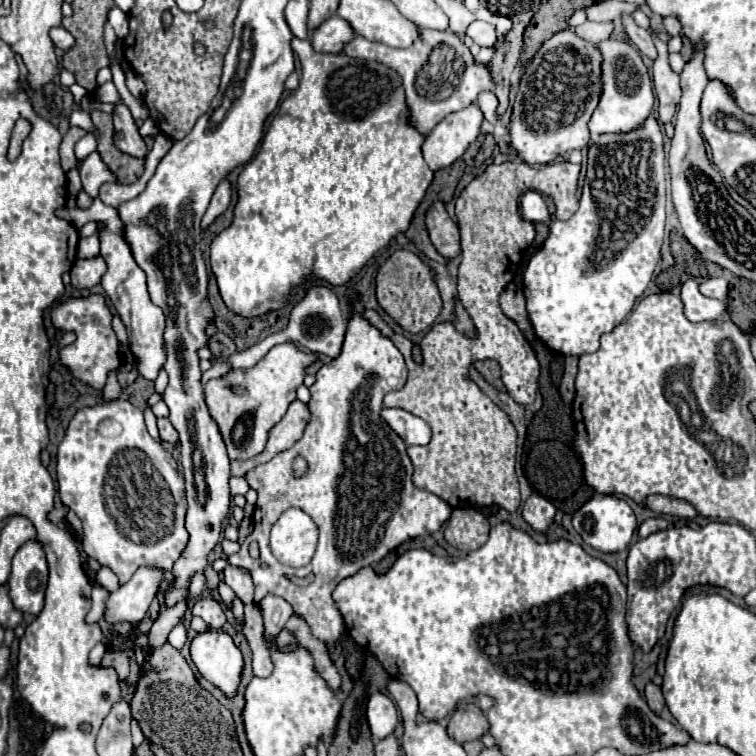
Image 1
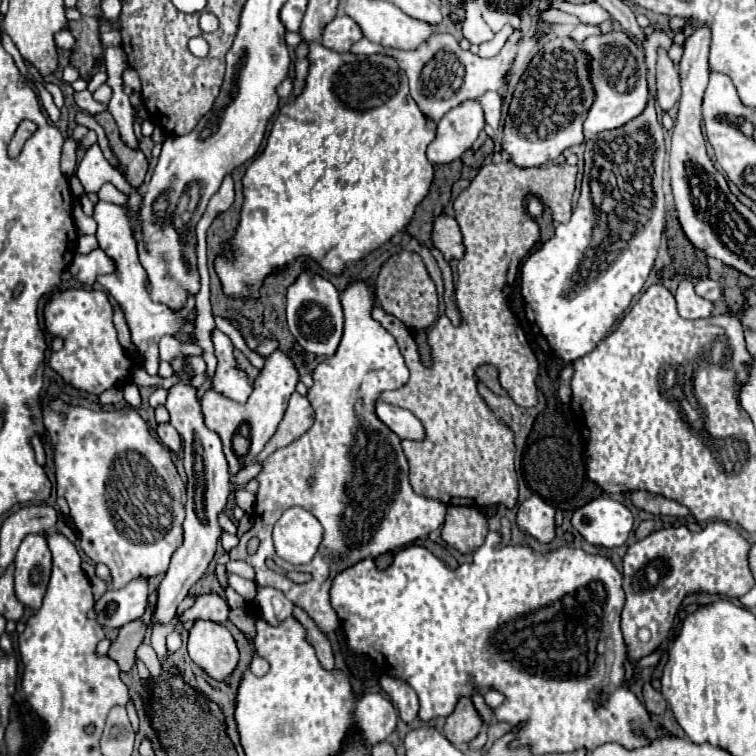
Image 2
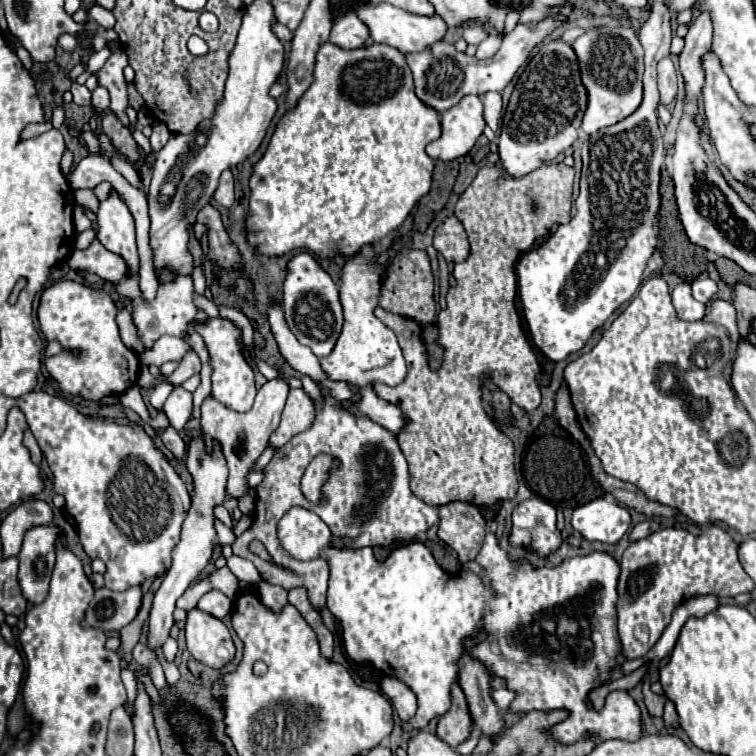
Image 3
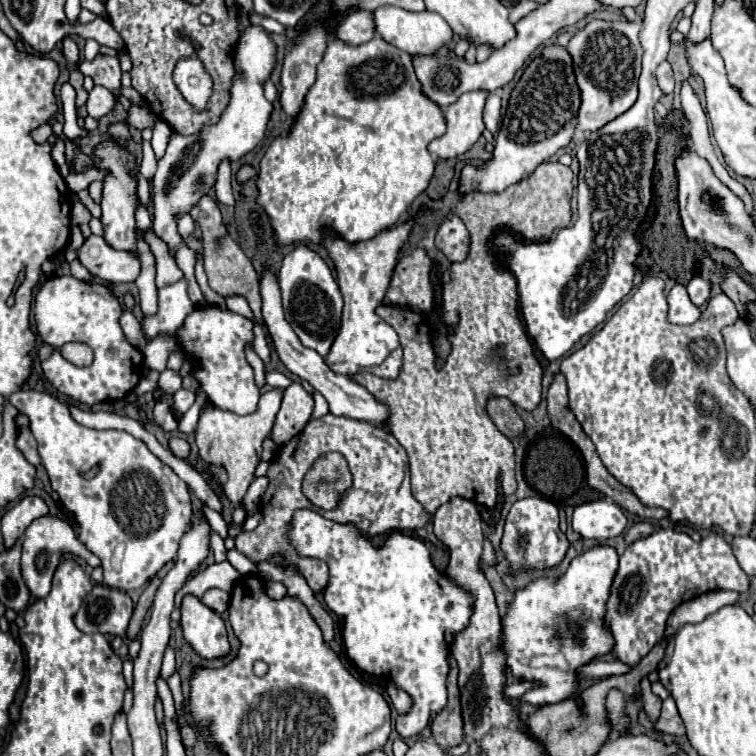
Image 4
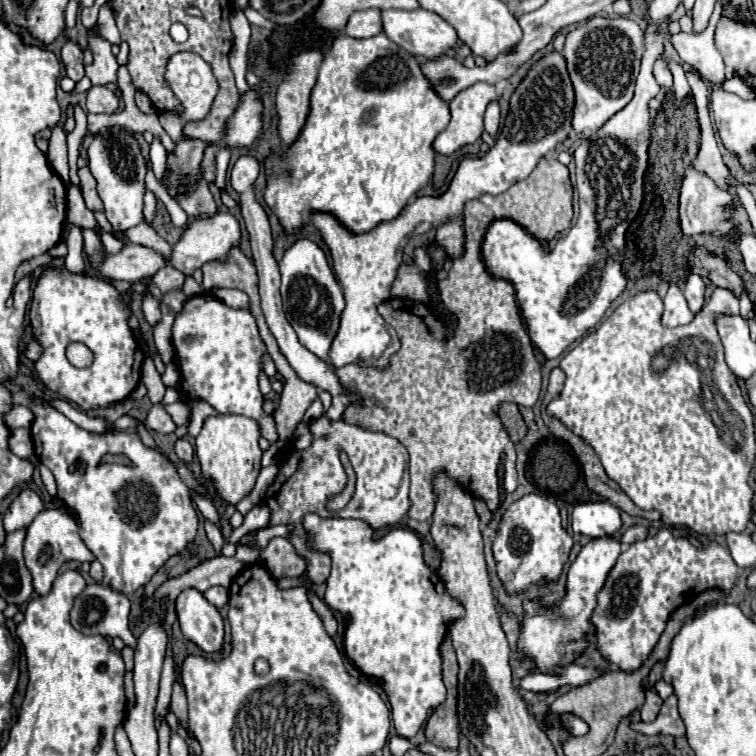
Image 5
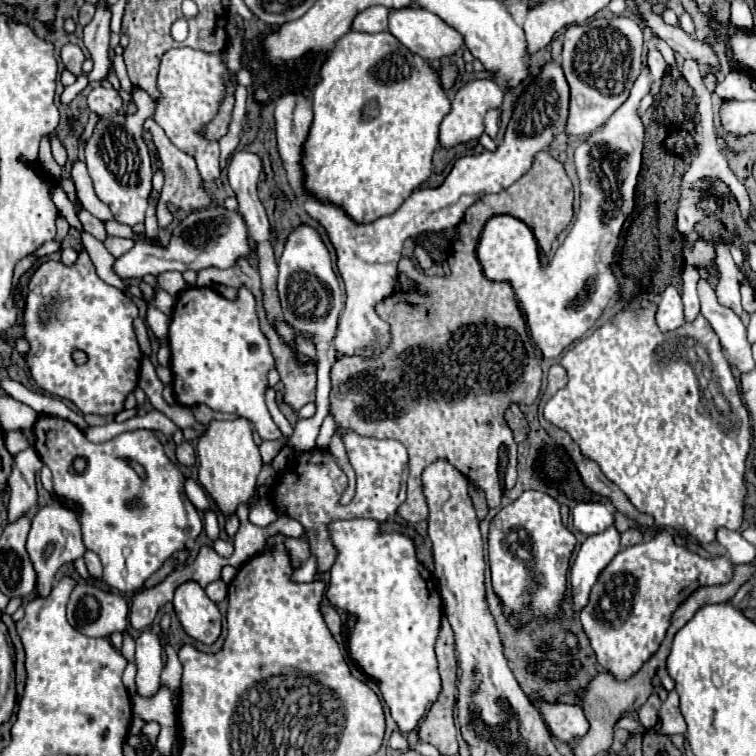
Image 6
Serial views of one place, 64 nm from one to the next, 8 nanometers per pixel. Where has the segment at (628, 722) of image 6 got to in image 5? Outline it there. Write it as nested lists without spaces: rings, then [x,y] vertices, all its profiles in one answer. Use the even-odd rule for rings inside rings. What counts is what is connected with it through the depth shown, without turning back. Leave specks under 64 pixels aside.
[[[670,694],[670,696],[664,700],[662,710],[660,710],[656,722],[631,722],[630,727],[634,731],[648,736],[670,734],[670,736],[676,736],[676,738],[678,738],[678,736],[684,736],[684,734],[686,734],[686,726],[682,724],[682,718],[680,718],[680,714],[678,714],[678,698],[676,698],[674,694]]]

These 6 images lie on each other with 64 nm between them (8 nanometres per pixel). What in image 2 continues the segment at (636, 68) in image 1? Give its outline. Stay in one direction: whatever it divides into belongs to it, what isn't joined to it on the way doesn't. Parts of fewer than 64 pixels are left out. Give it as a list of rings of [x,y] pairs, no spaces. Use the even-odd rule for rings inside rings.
[[[610,30],[600,36],[588,36],[580,42],[582,52],[590,58],[588,72],[592,80],[592,88],[596,92],[596,100],[588,112],[584,122],[584,130],[590,134],[598,134],[602,130],[612,130],[628,120],[636,118],[648,102],[646,88],[646,66],[642,48],[622,30]]]

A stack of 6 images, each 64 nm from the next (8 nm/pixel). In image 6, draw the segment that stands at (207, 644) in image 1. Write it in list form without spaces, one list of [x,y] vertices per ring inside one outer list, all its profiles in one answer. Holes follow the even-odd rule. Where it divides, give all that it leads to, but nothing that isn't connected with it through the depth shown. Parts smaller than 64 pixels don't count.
[[[194,580],[180,584],[180,588],[176,588],[174,592],[172,604],[182,628],[192,638],[204,644],[216,642],[222,632],[222,616],[216,602],[206,596],[200,584],[196,584]]]

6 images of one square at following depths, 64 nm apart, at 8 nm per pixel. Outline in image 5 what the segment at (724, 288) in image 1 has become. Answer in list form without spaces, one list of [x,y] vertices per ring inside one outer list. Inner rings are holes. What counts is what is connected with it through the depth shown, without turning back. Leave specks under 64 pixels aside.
[[[688,274],[688,280],[684,284],[684,296],[688,302],[688,308],[696,314],[704,306],[704,282],[698,274]]]

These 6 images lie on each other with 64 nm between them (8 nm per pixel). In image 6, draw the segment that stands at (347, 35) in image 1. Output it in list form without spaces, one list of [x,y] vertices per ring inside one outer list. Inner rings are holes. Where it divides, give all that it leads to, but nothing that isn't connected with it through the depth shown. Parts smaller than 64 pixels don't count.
[[[372,6],[364,12],[360,12],[352,24],[352,30],[362,30],[362,32],[384,32],[388,28],[388,16],[394,12],[392,8],[384,6]]]

